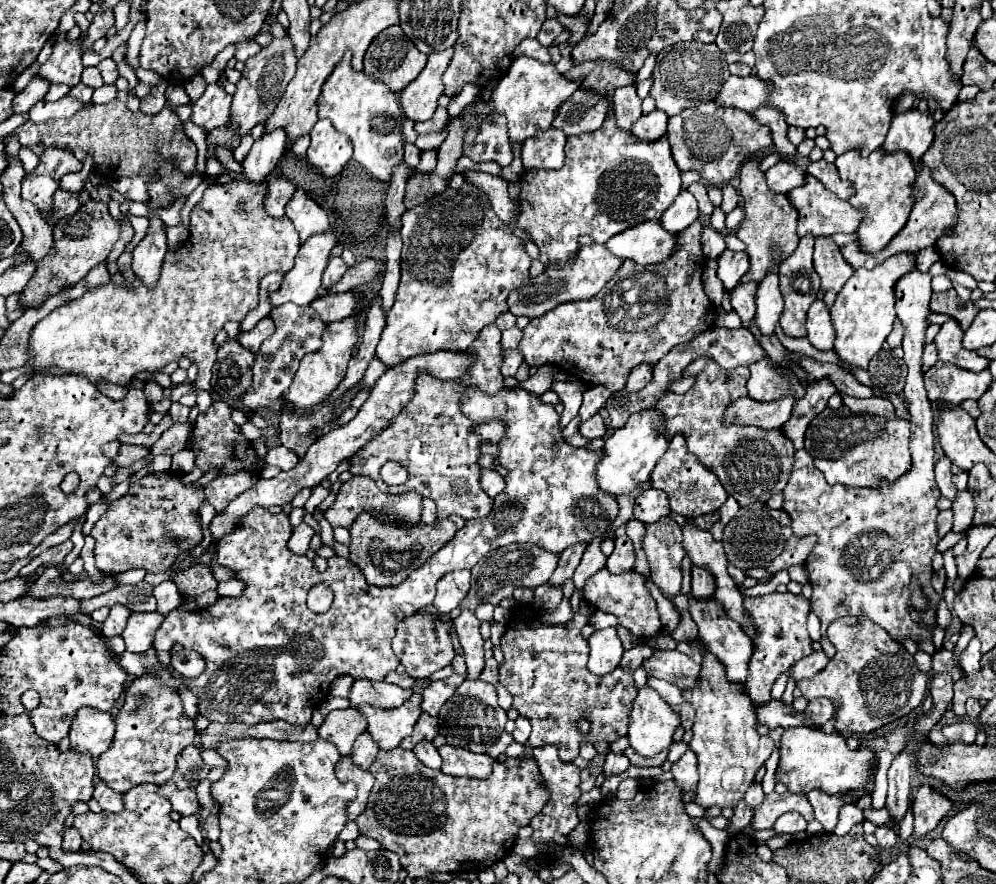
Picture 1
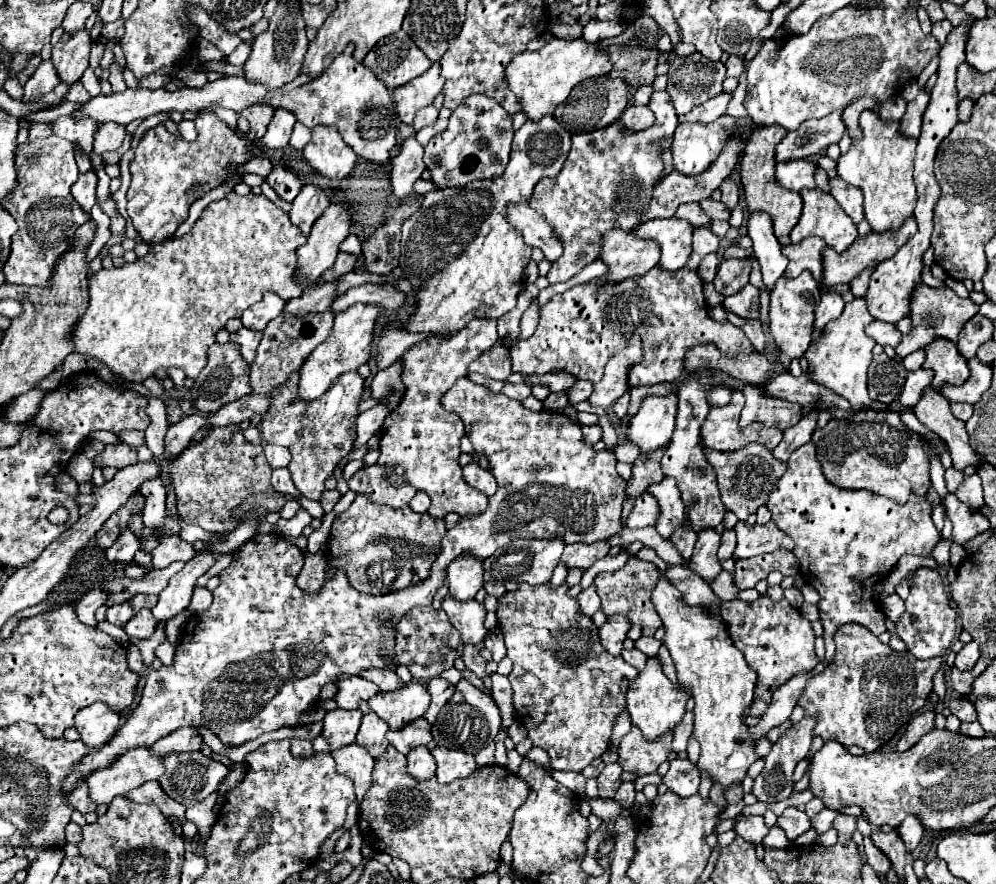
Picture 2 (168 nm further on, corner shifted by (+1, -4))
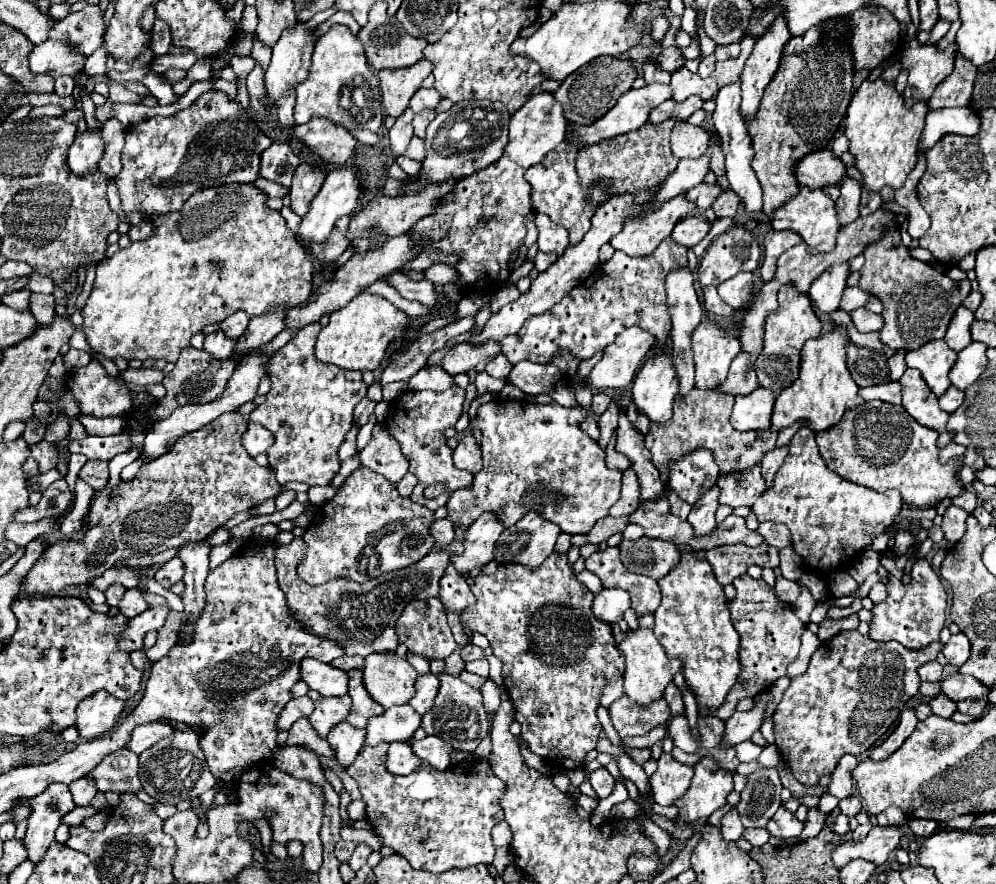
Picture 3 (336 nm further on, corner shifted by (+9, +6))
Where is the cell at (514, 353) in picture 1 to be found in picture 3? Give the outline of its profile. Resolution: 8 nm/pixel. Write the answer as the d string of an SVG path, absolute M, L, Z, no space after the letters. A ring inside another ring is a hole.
M466 342L466 344L458 344L452 350L448 350L446 356L442 358L440 366L450 374L460 374L460 372L468 372L468 370L476 368L482 362L496 358L498 354L500 354L498 342L488 342L482 346L474 346L474 344Z

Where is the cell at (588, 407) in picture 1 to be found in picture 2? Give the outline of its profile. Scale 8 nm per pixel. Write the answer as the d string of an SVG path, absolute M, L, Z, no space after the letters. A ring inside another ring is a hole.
M632 338L628 348L624 348L614 358L610 358L602 380L594 384L594 392L588 398L588 402L592 406L600 406L608 410L628 390L628 368L640 360L642 360L640 338Z

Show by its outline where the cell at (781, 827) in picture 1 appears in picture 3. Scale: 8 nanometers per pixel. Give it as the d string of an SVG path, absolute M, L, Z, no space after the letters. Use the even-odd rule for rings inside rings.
M778 808L778 812L770 818L770 822L766 824L766 830L770 832L772 838L780 838L780 840L788 840L788 838L796 838L802 832L802 822L794 816L794 812L788 812L784 808Z

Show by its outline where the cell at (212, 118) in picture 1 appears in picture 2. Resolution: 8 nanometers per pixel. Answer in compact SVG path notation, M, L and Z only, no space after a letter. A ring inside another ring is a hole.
M200 110L194 124L198 130L194 142L170 134L164 126L150 128L138 142L136 156L130 162L132 184L126 194L126 210L138 236L150 248L176 232L178 224L186 220L194 200L226 182L236 166L248 162L250 156L262 156L258 148L250 148L248 140L238 138L212 110Z

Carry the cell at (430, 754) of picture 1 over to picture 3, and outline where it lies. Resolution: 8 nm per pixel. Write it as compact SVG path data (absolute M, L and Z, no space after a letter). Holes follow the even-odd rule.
M392 742L390 744L388 758L386 758L388 772L398 774L398 776L408 776L420 764L422 764L422 760L418 760L418 756L414 756L410 744L406 744L406 742Z

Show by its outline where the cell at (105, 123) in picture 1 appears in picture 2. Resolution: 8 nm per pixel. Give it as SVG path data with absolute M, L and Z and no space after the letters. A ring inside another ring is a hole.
M32 124L28 130L28 140L36 140L36 138L48 138L52 136L52 124Z

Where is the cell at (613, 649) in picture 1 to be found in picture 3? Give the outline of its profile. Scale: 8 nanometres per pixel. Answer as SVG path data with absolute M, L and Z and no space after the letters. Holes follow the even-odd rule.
M604 588L594 598L594 604L592 604L594 616L608 624L616 624L628 608L630 608L630 596L622 588Z

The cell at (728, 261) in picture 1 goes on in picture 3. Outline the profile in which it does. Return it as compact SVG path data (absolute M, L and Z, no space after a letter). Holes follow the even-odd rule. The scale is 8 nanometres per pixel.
M732 226L708 246L696 274L702 286L718 286L738 272L756 270L758 264L760 246L752 232L742 226Z

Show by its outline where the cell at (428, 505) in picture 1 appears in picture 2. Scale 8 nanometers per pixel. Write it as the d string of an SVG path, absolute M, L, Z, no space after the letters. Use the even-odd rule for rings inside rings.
M418 492L418 494L412 498L410 508L412 508L414 512L418 512L418 514L426 514L428 508L430 508L430 496L428 496L426 492Z

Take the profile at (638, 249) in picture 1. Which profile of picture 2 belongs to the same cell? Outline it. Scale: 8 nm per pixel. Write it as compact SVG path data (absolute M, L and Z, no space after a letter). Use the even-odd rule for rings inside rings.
M668 218L668 220L650 220L642 222L634 234L642 240L654 240L660 246L662 270L678 270L686 264L692 250L692 226L686 220Z

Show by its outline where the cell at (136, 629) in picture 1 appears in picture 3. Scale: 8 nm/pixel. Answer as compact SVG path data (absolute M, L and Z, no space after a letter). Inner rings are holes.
M130 588L130 590L126 590L124 598L118 602L118 610L120 610L126 618L134 618L134 616L142 614L146 608L148 608L148 604L146 604L146 600L144 600L142 588Z

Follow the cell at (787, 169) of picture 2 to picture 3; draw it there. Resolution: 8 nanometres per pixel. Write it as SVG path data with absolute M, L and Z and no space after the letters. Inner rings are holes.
M818 150L796 164L796 178L810 188L840 186L846 178L846 164L832 150Z

